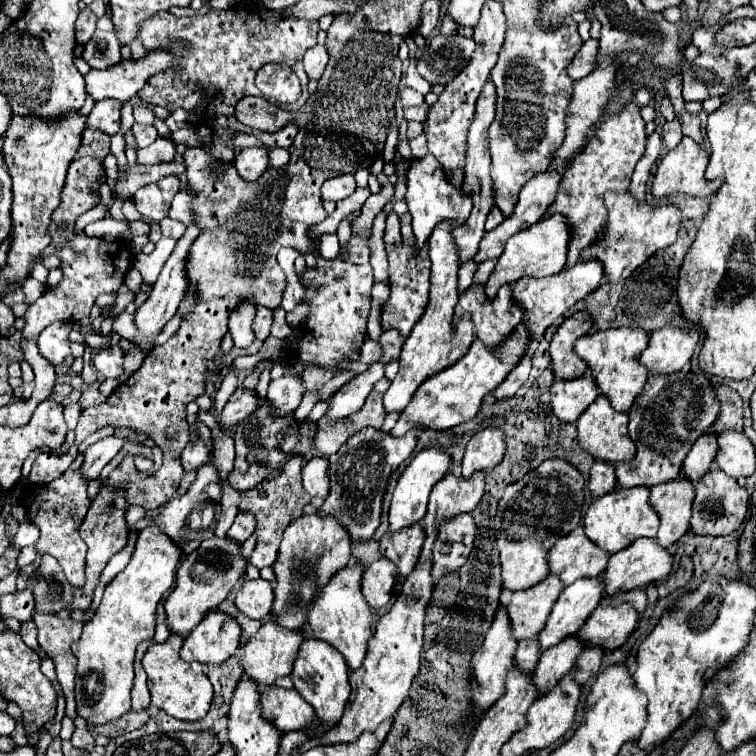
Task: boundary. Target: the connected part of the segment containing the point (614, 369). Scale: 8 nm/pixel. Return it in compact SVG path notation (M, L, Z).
M618 327L618 329L606 329L606 331L596 331L588 333L582 339L576 341L574 351L588 363L598 389L610 399L612 407L616 411L630 411L636 395L640 395L642 387L646 385L648 371L638 363L640 353L646 349L650 335L646 331L638 331L632 327Z

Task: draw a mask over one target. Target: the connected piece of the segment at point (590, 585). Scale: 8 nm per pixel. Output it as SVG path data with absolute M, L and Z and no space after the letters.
M596 575L590 579L578 579L560 593L546 627L538 635L542 651L568 635L574 635L586 623L588 615L602 601L604 587L604 575Z

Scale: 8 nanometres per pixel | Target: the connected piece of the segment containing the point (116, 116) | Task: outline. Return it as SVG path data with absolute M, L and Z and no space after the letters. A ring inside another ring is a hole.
M114 99L96 101L94 109L88 115L86 125L100 129L108 135L116 135L120 131L120 111L122 111L122 103L118 103Z

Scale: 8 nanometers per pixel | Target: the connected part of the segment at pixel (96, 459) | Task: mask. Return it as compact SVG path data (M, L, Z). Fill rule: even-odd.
M110 435L110 437L104 437L104 439L96 441L94 445L90 445L90 447L84 451L82 473L84 473L88 479L100 477L100 471L114 459L114 455L116 455L126 443L130 443L126 437Z

